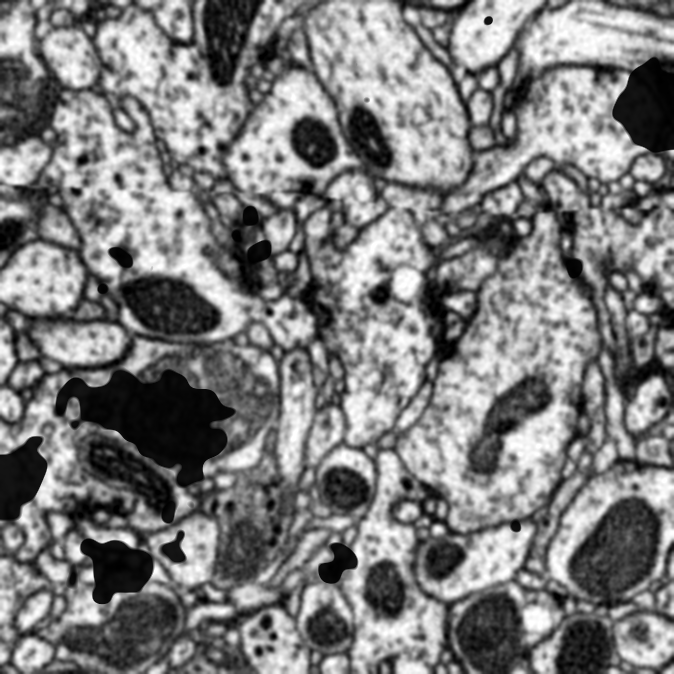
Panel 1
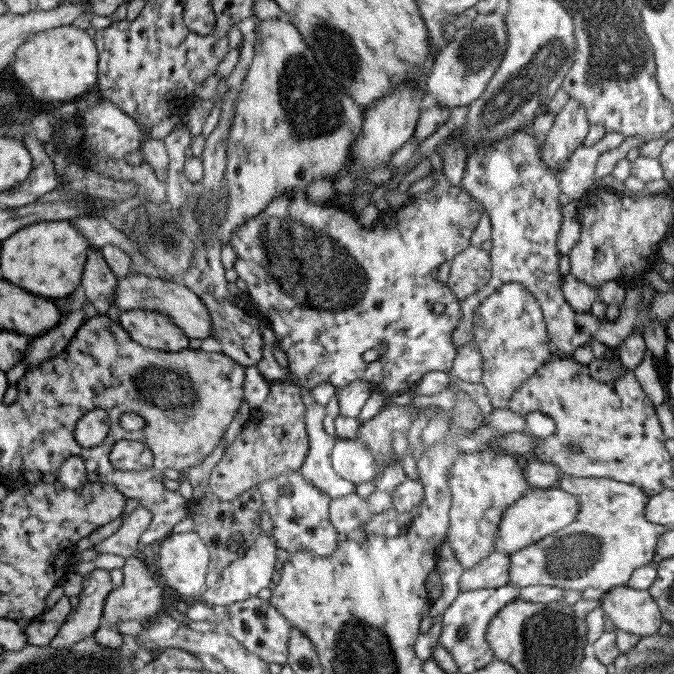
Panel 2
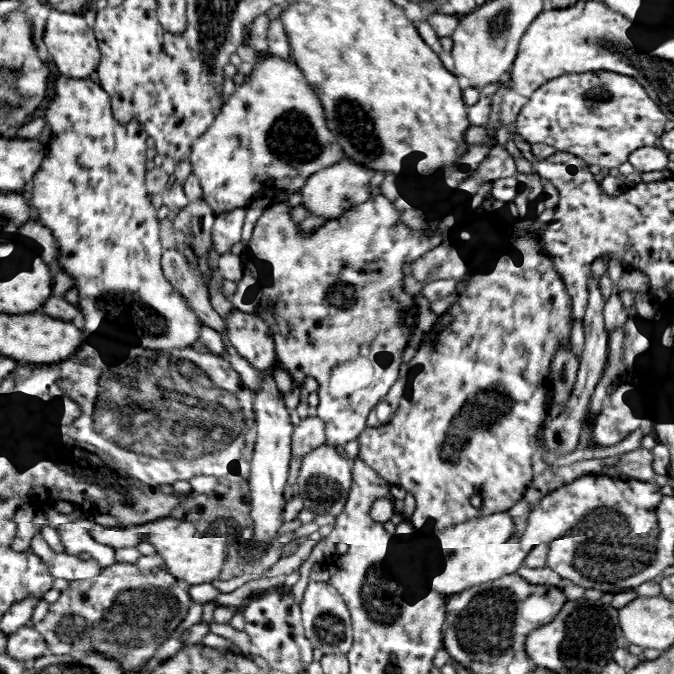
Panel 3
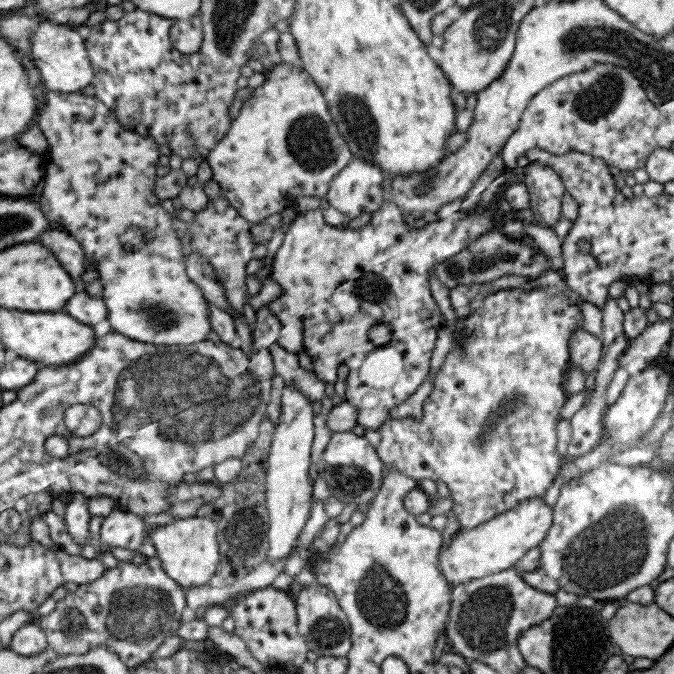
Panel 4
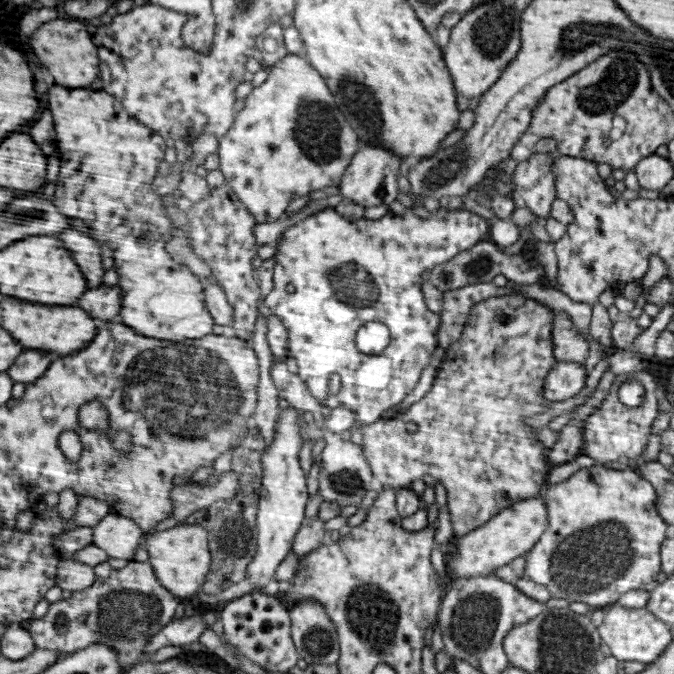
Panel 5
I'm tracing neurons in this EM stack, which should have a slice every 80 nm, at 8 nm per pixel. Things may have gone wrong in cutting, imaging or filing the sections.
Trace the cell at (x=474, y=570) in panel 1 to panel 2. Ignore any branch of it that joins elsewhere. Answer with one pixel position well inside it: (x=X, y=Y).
(x=548, y=510)

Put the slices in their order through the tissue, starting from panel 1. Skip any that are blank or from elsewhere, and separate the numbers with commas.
1, 3, 4, 5, 2

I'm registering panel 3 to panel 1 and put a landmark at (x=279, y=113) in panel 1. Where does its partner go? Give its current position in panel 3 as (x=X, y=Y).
(x=260, y=108)

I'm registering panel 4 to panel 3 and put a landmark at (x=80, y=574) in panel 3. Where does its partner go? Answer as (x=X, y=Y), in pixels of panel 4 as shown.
(x=84, y=574)

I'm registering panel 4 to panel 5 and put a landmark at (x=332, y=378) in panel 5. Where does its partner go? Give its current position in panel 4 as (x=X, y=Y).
(x=341, y=373)

